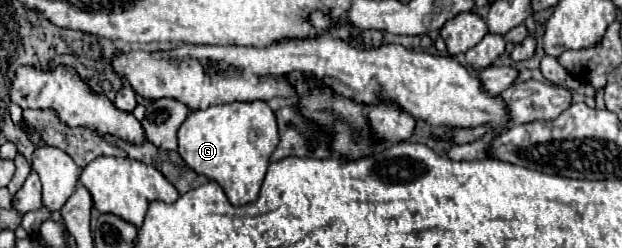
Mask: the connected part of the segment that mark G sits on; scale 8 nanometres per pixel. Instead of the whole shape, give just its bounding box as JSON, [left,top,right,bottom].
[178,100,276,206]

